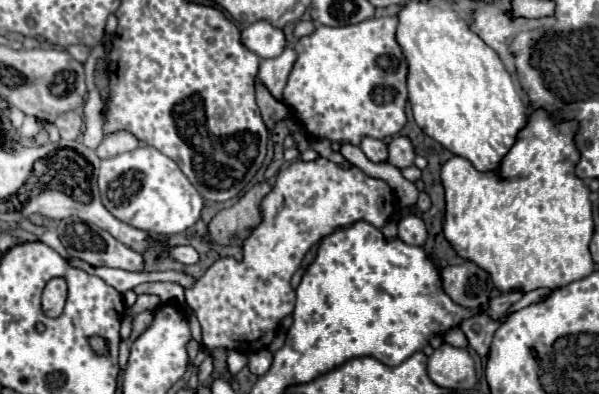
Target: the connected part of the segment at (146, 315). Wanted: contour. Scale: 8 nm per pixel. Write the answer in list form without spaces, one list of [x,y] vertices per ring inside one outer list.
[[[144,310],[140,312],[136,318],[134,318],[134,326],[132,326],[132,334],[130,334],[130,340],[128,342],[134,342],[154,320],[154,314],[150,310]]]

